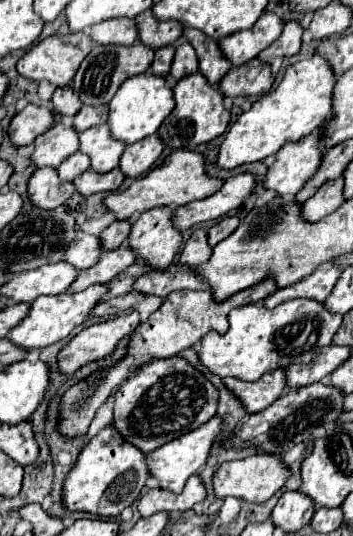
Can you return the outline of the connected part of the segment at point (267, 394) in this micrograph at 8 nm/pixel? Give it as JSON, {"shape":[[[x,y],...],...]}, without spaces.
{"shape":[[[284,368],[274,370],[256,382],[244,382],[244,380],[234,380],[234,376],[226,376],[224,384],[244,402],[244,406],[250,414],[254,414],[262,408],[268,408],[288,388]]]}

